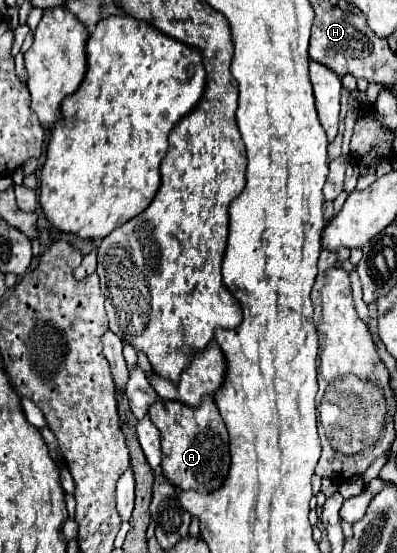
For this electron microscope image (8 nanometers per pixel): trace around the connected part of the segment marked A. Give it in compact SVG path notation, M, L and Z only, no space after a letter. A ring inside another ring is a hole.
M205 395L197 407L189 407L179 401L155 401L149 407L149 417L161 433L163 475L181 489L195 489L201 493L211 493L211 489L219 489L225 479L225 471L229 471L229 437L227 437L225 423L219 415L219 409L217 409L213 397Z

